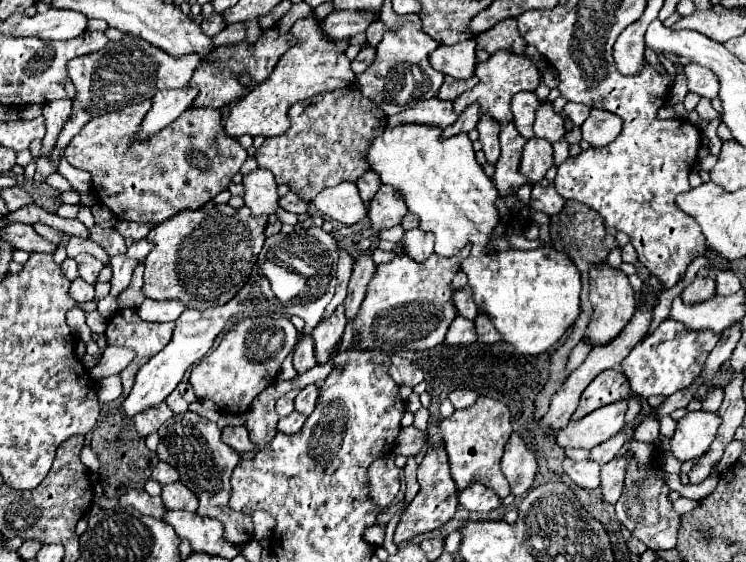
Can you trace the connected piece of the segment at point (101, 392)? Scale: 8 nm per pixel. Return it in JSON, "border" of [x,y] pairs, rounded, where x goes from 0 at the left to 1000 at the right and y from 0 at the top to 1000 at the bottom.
{"border":[[[150,667],[150,671],[142,671],[134,678],[131,685],[131,714],[134,717],[145,717],[145,714],[153,714],[161,706],[164,699],[164,681],[161,681],[161,671],[158,667]]]}

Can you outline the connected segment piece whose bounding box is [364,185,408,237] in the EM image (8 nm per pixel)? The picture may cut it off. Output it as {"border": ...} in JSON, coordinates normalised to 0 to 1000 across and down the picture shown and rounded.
{"border":[[[512,329],[493,368],[493,386],[499,393],[499,404],[493,411],[488,411],[488,422],[496,422],[499,411],[509,411],[509,407],[534,400],[539,393],[539,386],[544,383],[544,375],[547,375],[544,361],[534,358],[528,351],[528,336],[523,329]]]}

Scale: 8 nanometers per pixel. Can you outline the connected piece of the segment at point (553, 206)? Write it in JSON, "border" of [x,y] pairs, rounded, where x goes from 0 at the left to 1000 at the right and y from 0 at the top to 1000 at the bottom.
{"border":[[[729,319],[716,326],[713,336],[713,354],[710,354],[710,368],[716,375],[727,375],[732,383],[745,383],[753,372],[756,358],[753,351],[748,351],[748,340],[743,336],[743,326]]]}

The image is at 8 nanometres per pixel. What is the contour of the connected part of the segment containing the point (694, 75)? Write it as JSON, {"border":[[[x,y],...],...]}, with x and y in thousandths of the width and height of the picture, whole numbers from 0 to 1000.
{"border":[[[922,112],[914,119],[914,130],[922,141],[925,162],[930,162],[941,173],[949,173],[949,176],[962,173],[962,141],[957,133],[952,133],[949,123],[941,123],[938,116]]]}

